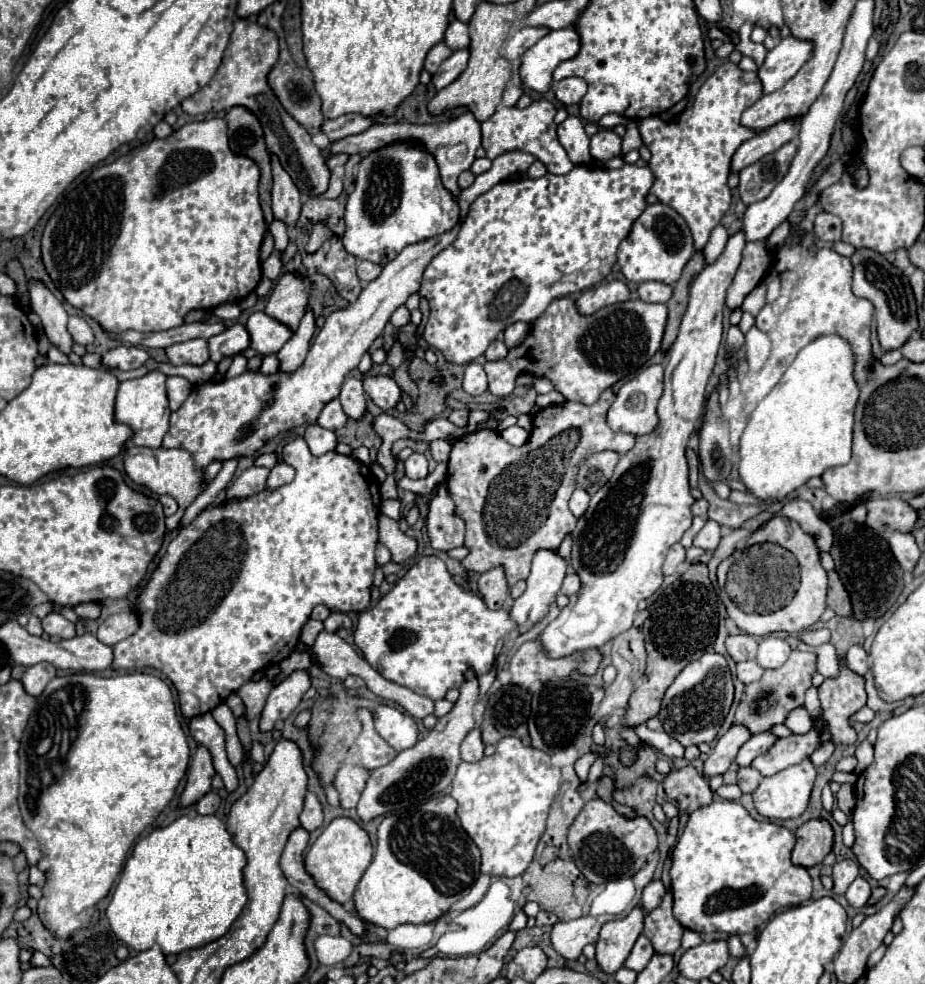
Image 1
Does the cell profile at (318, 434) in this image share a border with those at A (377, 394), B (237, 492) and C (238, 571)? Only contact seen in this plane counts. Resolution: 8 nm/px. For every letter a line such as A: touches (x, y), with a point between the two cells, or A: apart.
A: apart
B: apart
C: touches (310, 449)

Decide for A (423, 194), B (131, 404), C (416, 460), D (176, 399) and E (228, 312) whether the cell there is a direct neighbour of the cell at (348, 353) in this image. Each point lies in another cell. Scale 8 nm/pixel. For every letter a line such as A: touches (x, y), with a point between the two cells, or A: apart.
A: touches (419, 242)
B: touches (167, 428)
C: apart
D: touches (185, 400)
E: apart

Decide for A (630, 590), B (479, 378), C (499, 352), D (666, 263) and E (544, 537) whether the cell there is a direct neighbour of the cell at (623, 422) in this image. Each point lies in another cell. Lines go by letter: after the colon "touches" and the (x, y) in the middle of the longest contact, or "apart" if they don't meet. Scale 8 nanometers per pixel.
A: touches (656, 405)
B: apart
C: apart
D: apart
E: touches (608, 423)

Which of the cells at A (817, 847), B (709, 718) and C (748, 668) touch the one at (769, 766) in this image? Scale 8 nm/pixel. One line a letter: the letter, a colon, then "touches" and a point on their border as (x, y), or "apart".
A: apart
B: apart
C: apart

